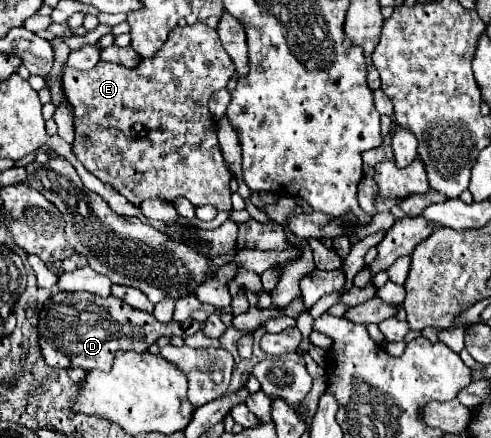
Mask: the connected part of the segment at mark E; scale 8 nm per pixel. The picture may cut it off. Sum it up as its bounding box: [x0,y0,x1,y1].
[61,23,233,211]

